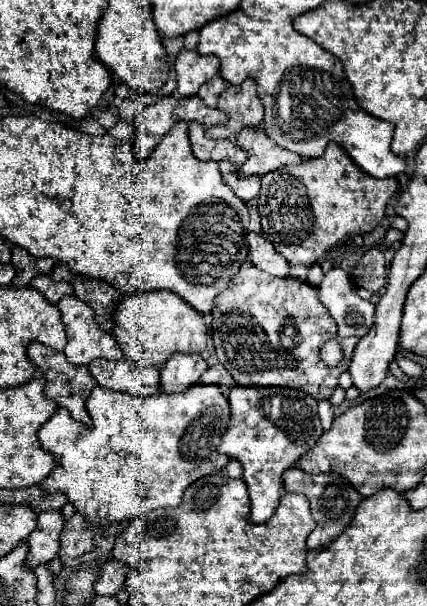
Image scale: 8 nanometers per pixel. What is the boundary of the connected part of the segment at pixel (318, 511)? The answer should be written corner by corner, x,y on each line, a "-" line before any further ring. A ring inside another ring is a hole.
288,469
282,475
282,483
286,491
292,493
302,493
310,501
312,517
316,521
316,529
308,535
308,549
316,549
322,545
328,545
332,539
336,539
350,523
354,517
354,511
358,503
362,501
360,493
350,485
348,479
344,479
338,473
322,473
322,475
308,475
302,469

